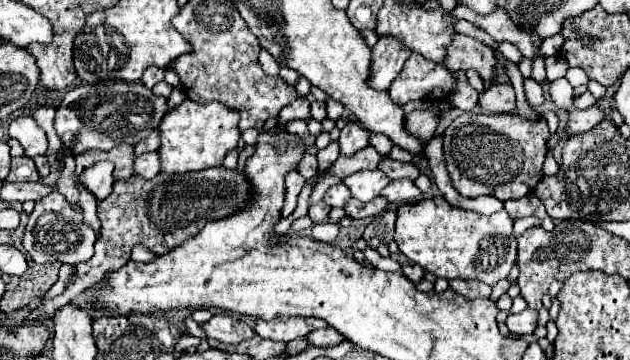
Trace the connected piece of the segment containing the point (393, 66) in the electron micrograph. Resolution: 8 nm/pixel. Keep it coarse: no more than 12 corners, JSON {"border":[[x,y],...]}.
{"border":[[394,38],[372,48],[368,86],[388,90],[410,50]]}

